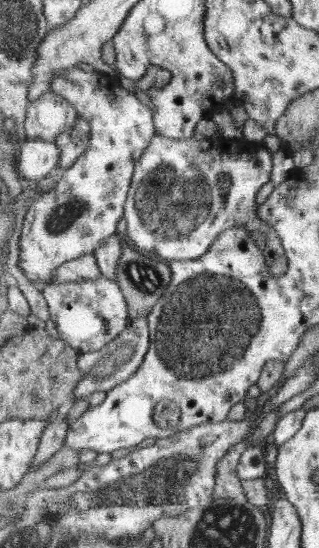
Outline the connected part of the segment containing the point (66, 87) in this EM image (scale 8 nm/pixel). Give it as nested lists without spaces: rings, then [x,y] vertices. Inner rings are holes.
[[[73,67],[57,73],[49,91],[68,99],[90,123],[92,133],[87,152],[70,168],[65,169],[63,177],[58,180],[54,189],[34,199],[22,223],[18,266],[34,284],[41,286],[54,281],[56,269],[61,264],[85,254],[94,254],[110,237],[117,234],[117,225],[125,215],[128,193],[132,189],[136,163],[157,135],[154,111],[143,101],[139,101],[135,94],[125,93],[114,76],[105,76],[97,70],[87,73],[79,67]]]

